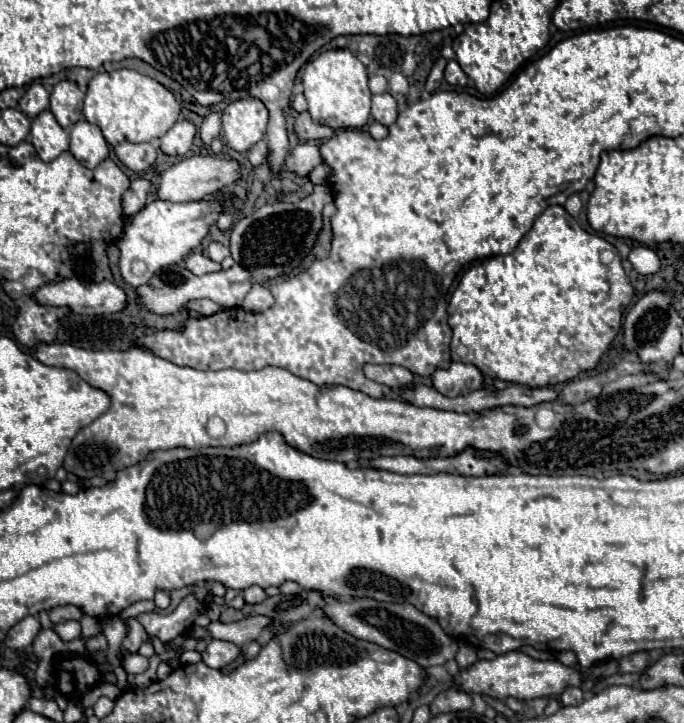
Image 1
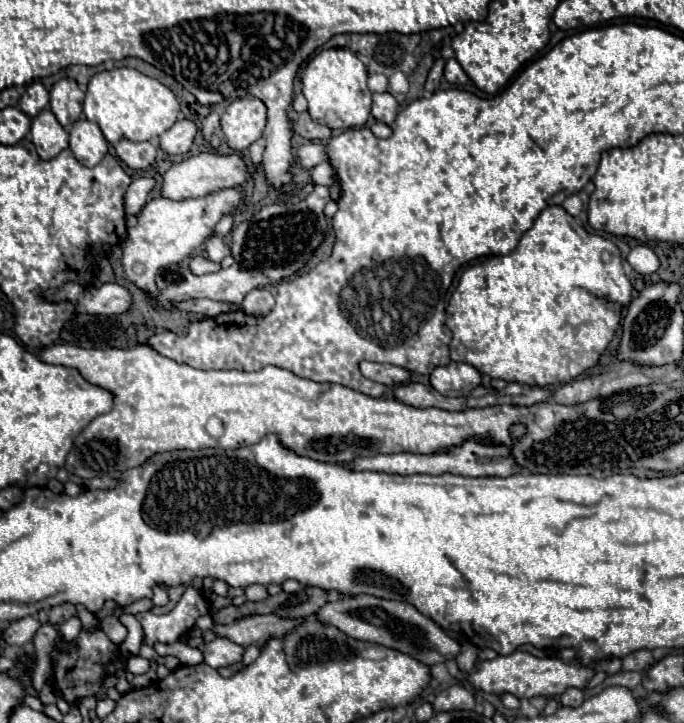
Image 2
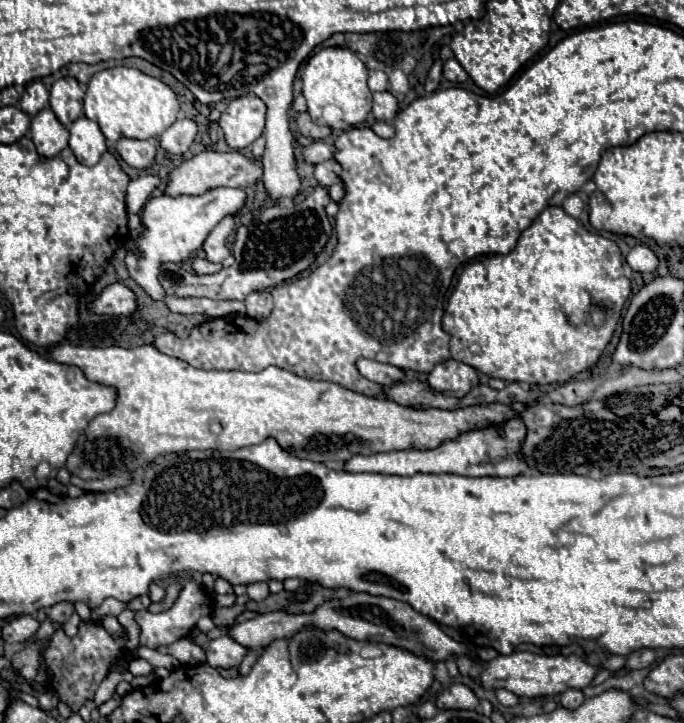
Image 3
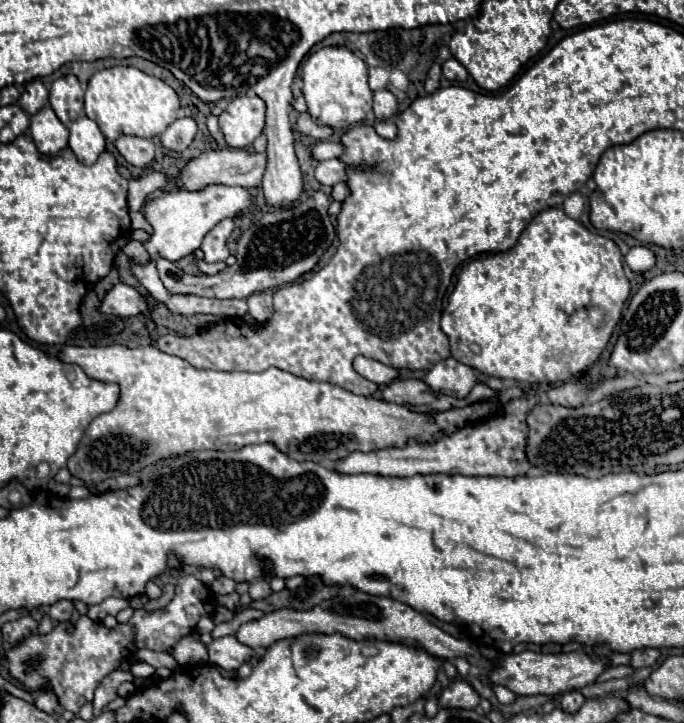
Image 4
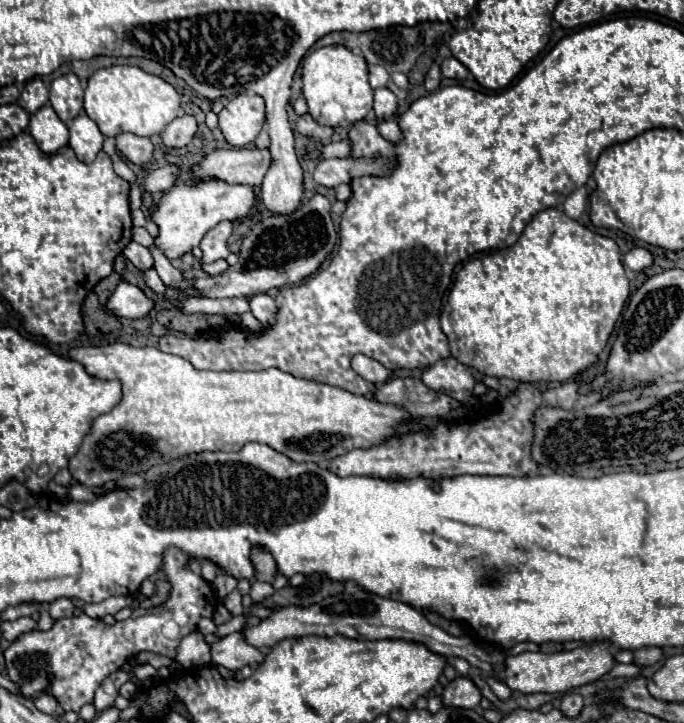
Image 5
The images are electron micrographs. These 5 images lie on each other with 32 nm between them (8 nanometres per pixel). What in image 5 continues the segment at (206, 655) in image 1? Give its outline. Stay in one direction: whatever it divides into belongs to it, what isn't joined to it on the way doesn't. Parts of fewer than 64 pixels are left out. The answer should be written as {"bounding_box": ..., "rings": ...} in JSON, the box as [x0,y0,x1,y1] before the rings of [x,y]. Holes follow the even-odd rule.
{"bounding_box":[210,632,264,670],"rings":[[[240,632],[220,638],[210,646],[212,662],[216,666],[224,666],[226,670],[240,670],[242,666],[254,666],[264,660],[264,654],[250,644],[240,640]]]}

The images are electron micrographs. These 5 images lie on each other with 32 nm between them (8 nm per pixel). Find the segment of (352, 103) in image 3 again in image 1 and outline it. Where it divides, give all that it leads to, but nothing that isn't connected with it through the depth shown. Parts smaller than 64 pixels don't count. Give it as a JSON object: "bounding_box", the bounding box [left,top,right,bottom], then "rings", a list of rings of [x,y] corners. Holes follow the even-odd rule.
{"bounding_box":[302,50,370,128],"rings":[[[328,50],[308,62],[302,74],[308,112],[314,122],[330,128],[364,128],[370,116],[370,88],[366,66],[348,50]]]}

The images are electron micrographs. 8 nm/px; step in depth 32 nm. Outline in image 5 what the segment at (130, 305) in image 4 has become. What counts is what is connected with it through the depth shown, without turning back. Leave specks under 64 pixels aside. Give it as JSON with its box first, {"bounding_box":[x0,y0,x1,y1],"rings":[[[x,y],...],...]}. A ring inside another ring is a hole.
{"bounding_box":[104,282,152,318],"rings":[[[120,282],[110,294],[104,310],[120,318],[140,318],[152,310],[152,300],[138,288],[126,282]]]}

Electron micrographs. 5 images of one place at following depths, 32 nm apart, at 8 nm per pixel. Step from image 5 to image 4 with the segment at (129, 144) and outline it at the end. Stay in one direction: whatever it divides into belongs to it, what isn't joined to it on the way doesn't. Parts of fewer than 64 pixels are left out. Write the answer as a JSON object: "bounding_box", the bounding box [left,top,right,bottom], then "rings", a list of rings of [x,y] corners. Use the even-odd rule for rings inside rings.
{"bounding_box":[114,136,154,168],"rings":[[[120,136],[114,142],[116,150],[122,154],[122,158],[138,168],[146,168],[154,160],[154,144],[146,138],[136,136]]]}

